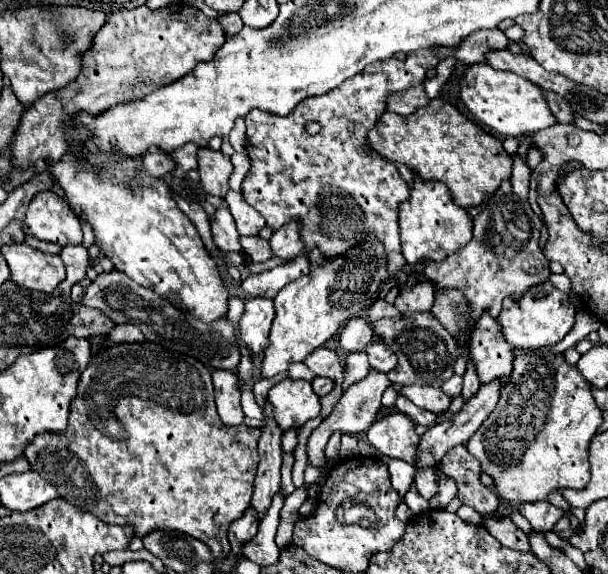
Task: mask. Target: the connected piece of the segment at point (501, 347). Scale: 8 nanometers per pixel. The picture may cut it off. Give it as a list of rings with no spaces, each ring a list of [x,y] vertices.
[[[483,311],[475,325],[469,339],[469,353],[475,357],[475,367],[479,367],[479,379],[483,383],[511,375],[513,347],[505,341],[499,321],[489,311]]]

